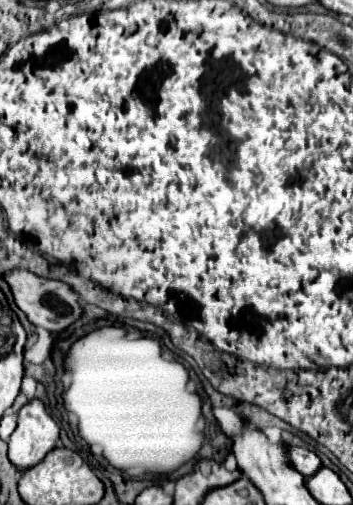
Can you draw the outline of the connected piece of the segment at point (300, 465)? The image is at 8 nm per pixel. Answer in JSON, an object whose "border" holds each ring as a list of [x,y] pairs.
{"border":[[[286,447],[286,453],[288,453],[290,465],[294,465],[294,469],[298,469],[298,473],[302,473],[304,477],[310,477],[322,465],[318,455],[304,447]]]}

